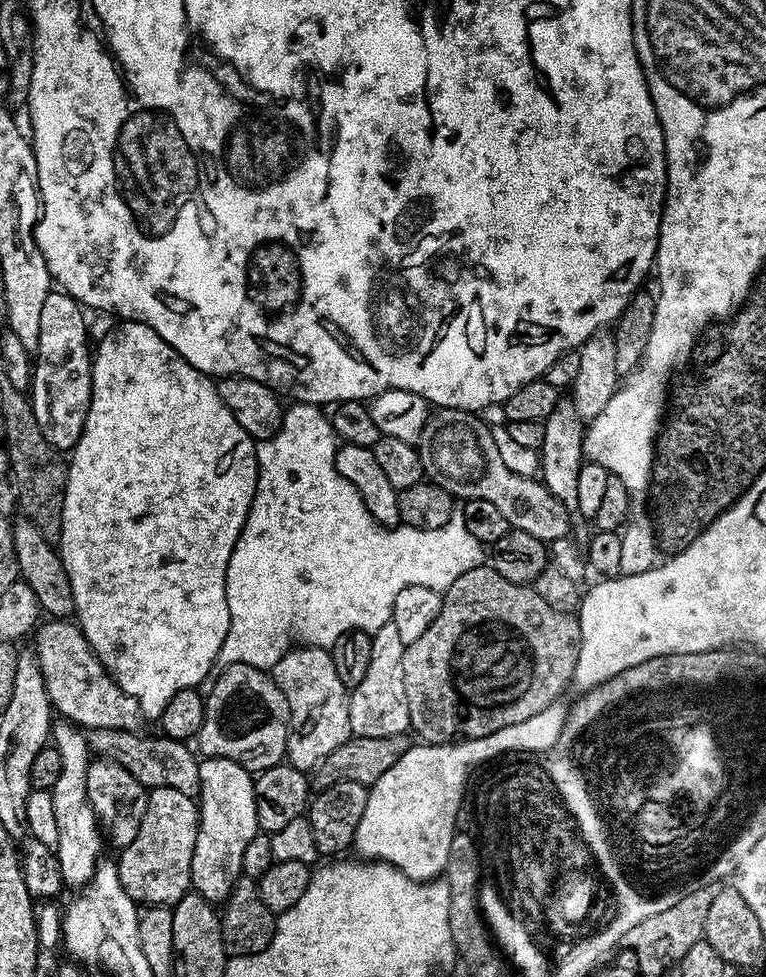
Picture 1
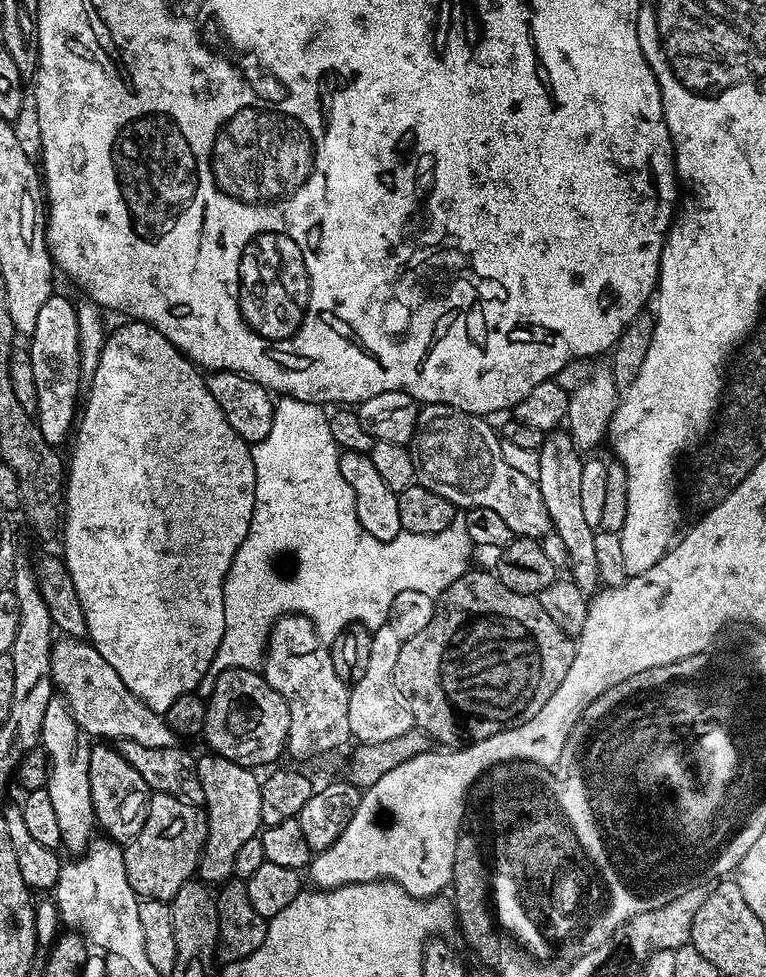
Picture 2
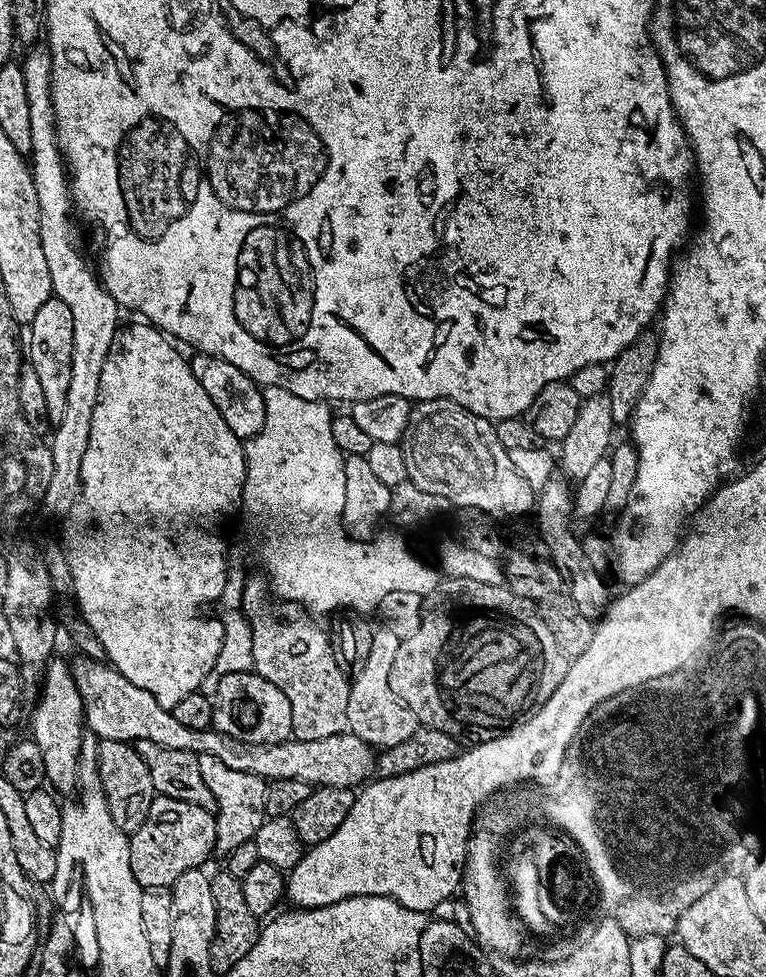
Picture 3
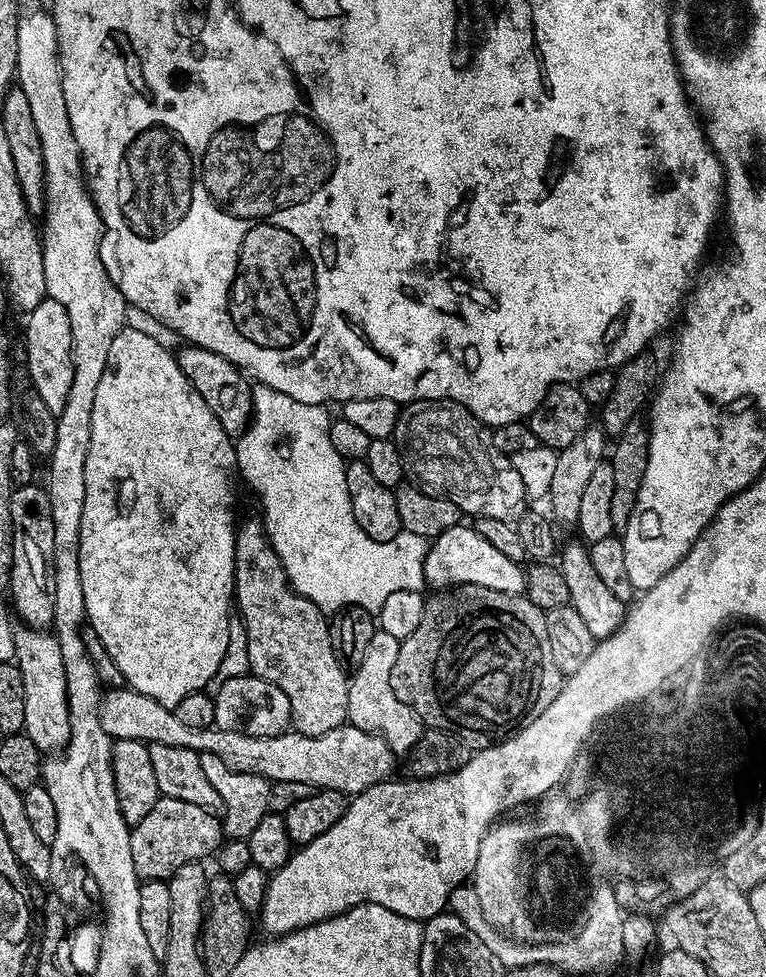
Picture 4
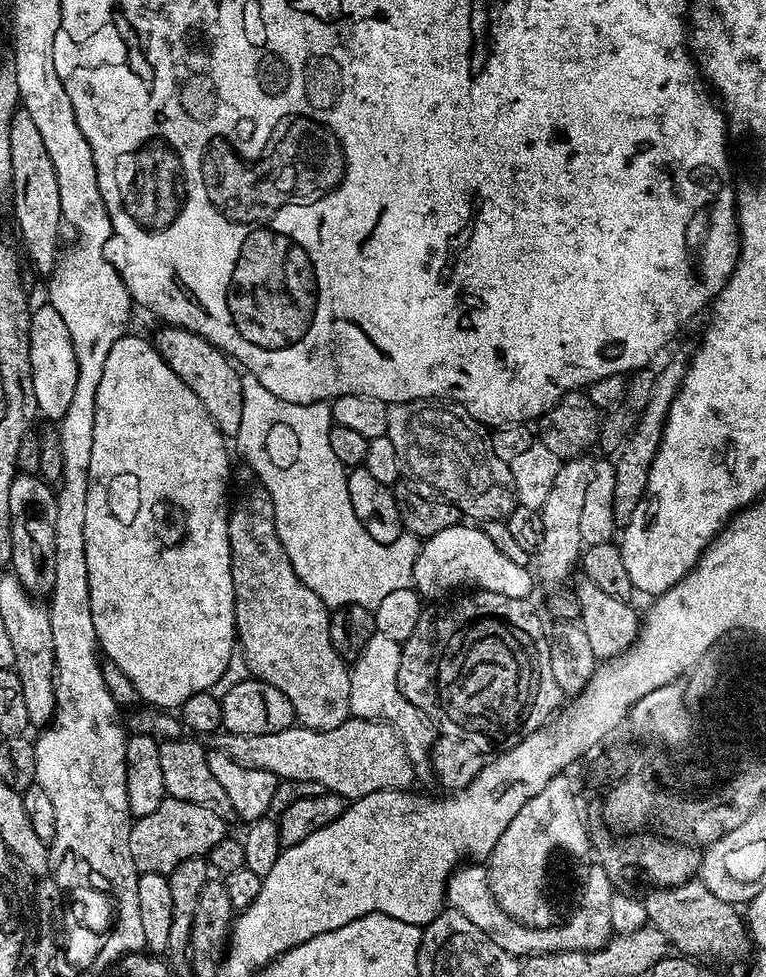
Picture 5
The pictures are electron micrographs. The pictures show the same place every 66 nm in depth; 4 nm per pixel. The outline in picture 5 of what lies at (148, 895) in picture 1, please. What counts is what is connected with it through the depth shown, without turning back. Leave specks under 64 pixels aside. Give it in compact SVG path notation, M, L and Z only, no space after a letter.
M165 798L154 814L146 814L133 823L130 830L130 858L134 858L137 873L167 874L186 862L186 858L207 857L208 851L224 840L224 828L226 821L218 818L214 810L194 802Z

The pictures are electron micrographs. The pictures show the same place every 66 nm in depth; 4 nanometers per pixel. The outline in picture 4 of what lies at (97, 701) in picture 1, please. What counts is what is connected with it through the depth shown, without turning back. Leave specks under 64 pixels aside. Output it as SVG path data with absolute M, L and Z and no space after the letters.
M127 686L109 687L103 693L100 701L100 721L102 730L106 730L106 734L112 737L113 741L141 740L146 745L186 746L186 750L218 754L218 758L222 758L222 762L226 762L230 770L238 770L238 774L258 774L270 782L306 782L313 790L329 788L345 794L364 792L370 786L381 784L382 781L389 779L393 775L392 767L397 760L392 747L383 738L375 732L358 730L347 722L341 728L330 730L330 734L321 736L303 736L295 730L283 732L281 736L251 736L215 726L198 730L194 726L185 726L183 722L178 722L175 711L162 706L162 702L154 702L154 698Z

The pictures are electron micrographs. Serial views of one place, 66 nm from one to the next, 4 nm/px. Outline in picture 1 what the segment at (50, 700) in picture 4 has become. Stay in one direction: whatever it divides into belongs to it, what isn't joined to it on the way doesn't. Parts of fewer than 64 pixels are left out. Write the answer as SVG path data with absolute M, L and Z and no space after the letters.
M63 718L53 723L50 740L58 750L58 758L62 762L62 774L58 774L58 782L54 782L50 789L54 802L54 819L58 821L58 846L54 851L58 866L62 866L65 885L83 886L92 879L92 875L96 873L96 865L102 859L100 824L86 794L86 770L90 763L88 740L77 725Z

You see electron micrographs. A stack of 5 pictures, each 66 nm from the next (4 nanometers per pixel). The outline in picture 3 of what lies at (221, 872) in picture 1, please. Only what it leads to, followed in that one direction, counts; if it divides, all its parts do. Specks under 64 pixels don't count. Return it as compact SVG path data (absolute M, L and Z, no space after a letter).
M214 754L198 755L198 770L202 770L202 778L206 786L210 786L210 794L214 794L216 803L216 846L215 851L227 854L238 850L242 842L255 840L256 831L266 819L266 790L268 784L264 777L246 774L242 770L230 770L222 758L214 758Z

